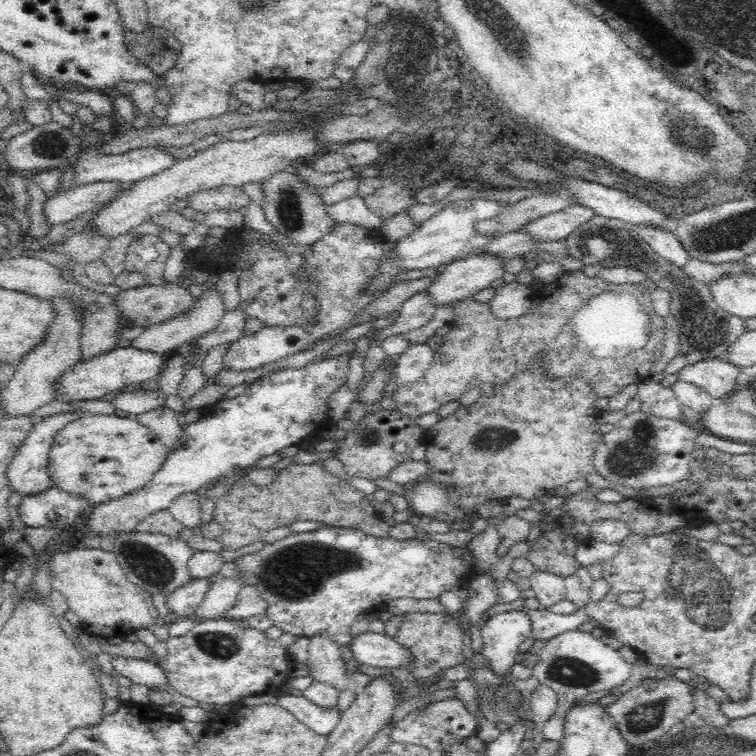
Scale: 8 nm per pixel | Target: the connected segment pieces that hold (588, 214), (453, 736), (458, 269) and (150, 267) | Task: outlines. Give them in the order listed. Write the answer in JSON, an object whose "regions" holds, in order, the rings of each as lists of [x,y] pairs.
{"regions":[[[[580,204],[564,208],[561,212],[539,217],[523,227],[536,239],[544,241],[564,240],[576,231],[582,224],[595,218],[595,213]]],[[[448,697],[410,712],[402,720],[395,722],[389,736],[394,742],[423,746],[438,753],[441,751],[445,752],[458,740],[476,735],[478,728],[480,728],[480,722],[474,714],[468,711],[466,704],[456,697]]],[[[488,251],[471,253],[443,266],[428,293],[434,297],[436,306],[472,297],[479,290],[490,287],[494,280],[503,278],[504,265],[502,257]]],[[[140,235],[126,254],[124,260],[126,270],[138,271],[146,275],[146,283],[160,284],[165,281],[164,262],[168,258],[170,248],[160,237],[154,235]]]]}

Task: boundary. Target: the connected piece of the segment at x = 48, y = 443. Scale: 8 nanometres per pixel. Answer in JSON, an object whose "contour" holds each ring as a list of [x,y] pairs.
{"contour":[[[70,410],[35,420],[28,436],[26,436],[26,440],[15,452],[12,462],[8,466],[7,475],[11,490],[15,489],[21,492],[22,496],[27,494],[37,495],[53,485],[52,475],[50,475],[50,469],[48,469],[48,460],[50,460],[50,451],[52,444],[54,444],[54,438],[62,428],[66,428],[74,420],[80,420],[84,414],[88,414],[88,412]]]}

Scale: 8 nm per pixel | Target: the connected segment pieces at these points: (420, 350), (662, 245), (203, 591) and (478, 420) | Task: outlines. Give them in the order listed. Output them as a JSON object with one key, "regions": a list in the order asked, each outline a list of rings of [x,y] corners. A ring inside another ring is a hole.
{"regions":[[[[424,343],[410,344],[397,360],[395,379],[388,384],[388,390],[406,386],[420,380],[432,365],[433,350]]],[[[636,226],[636,231],[658,256],[671,262],[676,268],[683,269],[692,259],[674,232],[651,226]]],[[[195,578],[193,582],[178,588],[167,599],[167,605],[180,618],[194,617],[198,606],[211,588],[211,578]]],[[[540,361],[534,364],[532,370],[516,374],[510,382],[502,384],[502,388],[494,386],[495,395],[491,399],[482,394],[471,407],[458,410],[454,416],[442,418],[425,431],[425,436],[430,438],[425,460],[430,476],[434,472],[436,482],[455,482],[459,485],[458,505],[479,506],[486,500],[497,497],[503,500],[511,496],[537,499],[547,491],[564,490],[568,482],[584,480],[588,474],[596,472],[592,456],[596,452],[596,446],[602,442],[602,434],[595,432],[592,426],[596,423],[593,416],[598,414],[601,407],[598,397],[587,381],[579,376],[562,376],[548,380],[541,374],[538,365]],[[486,428],[492,428],[492,454],[488,452],[488,448],[476,448],[476,442]]]]}

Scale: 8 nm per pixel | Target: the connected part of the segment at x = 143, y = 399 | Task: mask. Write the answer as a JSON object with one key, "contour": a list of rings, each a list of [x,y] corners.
{"contour":[[[139,388],[137,392],[122,393],[113,401],[116,412],[125,416],[137,416],[143,412],[166,405],[166,393],[162,389],[154,391]]]}

